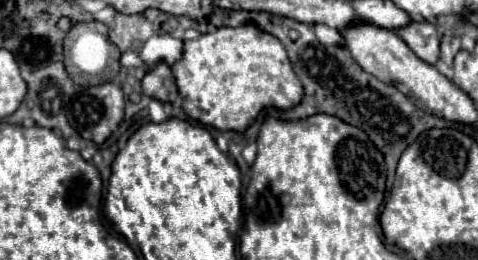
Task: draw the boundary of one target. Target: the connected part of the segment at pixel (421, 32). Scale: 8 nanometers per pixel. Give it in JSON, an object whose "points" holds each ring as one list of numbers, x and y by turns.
{"points":[[420,19,418,21,412,21,404,27,398,29,400,31,400,37,406,41,406,45,426,63,436,63,436,59,440,57,440,37,438,37,438,31,434,33,434,25]]}

